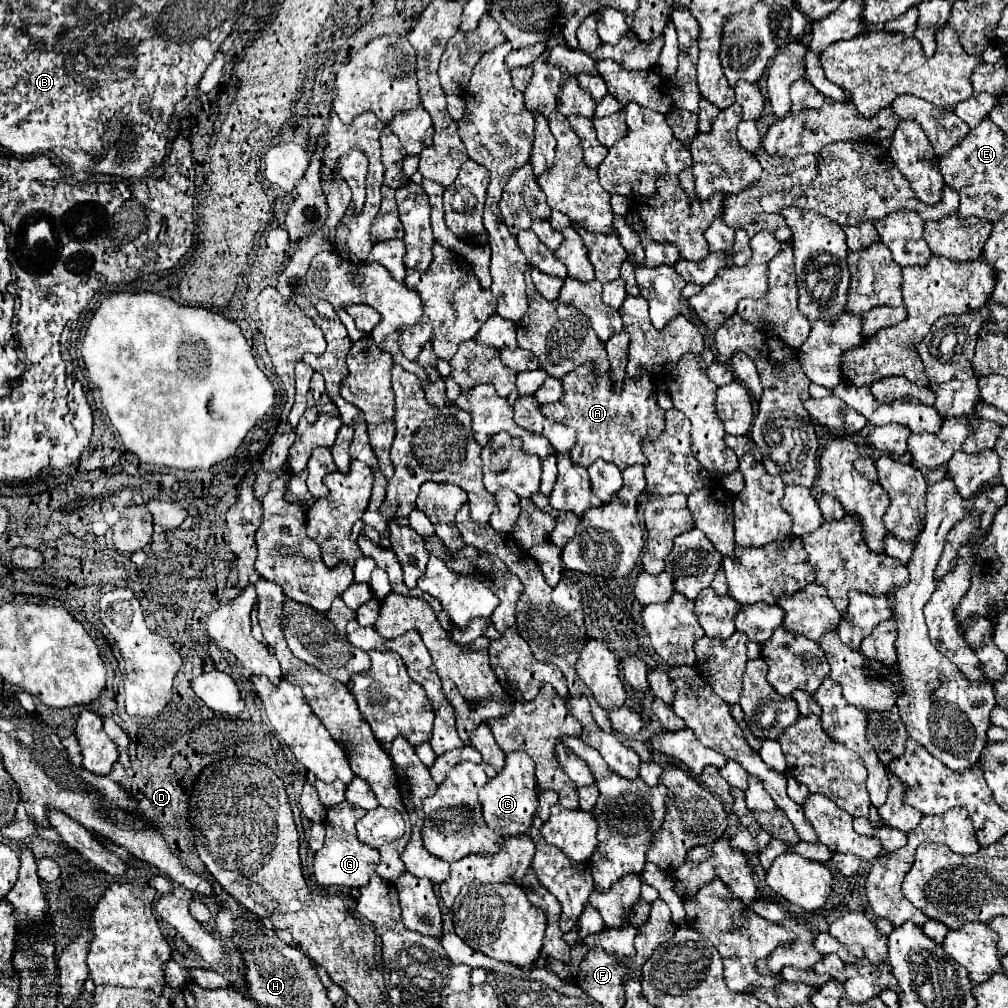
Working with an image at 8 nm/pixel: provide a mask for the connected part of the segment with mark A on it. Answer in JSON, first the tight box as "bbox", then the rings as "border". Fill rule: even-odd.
{"bbox":[541,363,665,471],"border":[[[593,363],[577,367],[563,377],[565,395],[557,403],[541,405],[541,413],[553,421],[571,425],[577,431],[577,443],[571,449],[571,459],[577,465],[589,467],[597,457],[615,463],[621,471],[635,463],[647,465],[641,451],[641,439],[649,435],[653,441],[665,425],[665,411],[657,405],[657,387],[647,371],[627,377],[621,391],[615,393],[609,375],[595,375]]]}

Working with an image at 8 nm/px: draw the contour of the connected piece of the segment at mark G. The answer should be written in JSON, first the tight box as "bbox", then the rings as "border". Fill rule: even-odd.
{"bbox":[313,801,379,887],"border":[[[343,801],[341,805],[335,805],[327,809],[327,837],[323,849],[315,853],[313,863],[313,877],[319,885],[343,885],[343,887],[363,887],[369,883],[369,877],[375,873],[375,867],[379,865],[379,851],[371,849],[369,845],[363,845],[357,839],[355,823],[366,814],[366,810],[351,805],[349,801]]]}

